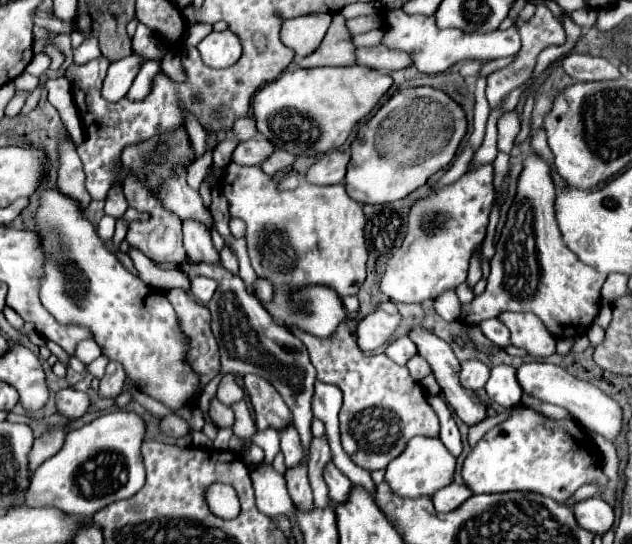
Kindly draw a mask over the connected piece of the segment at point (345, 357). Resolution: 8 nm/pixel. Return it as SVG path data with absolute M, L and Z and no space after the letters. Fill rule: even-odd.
M340 323L336 333L326 339L318 339L302 331L296 335L310 353L310 361L318 371L318 381L332 383L342 389L344 403L340 409L340 443L358 467L366 471L386 469L386 465L404 451L412 437L438 437L438 417L426 403L424 389L408 375L408 369L396 365L384 353L362 353L354 337L348 333L346 323Z

